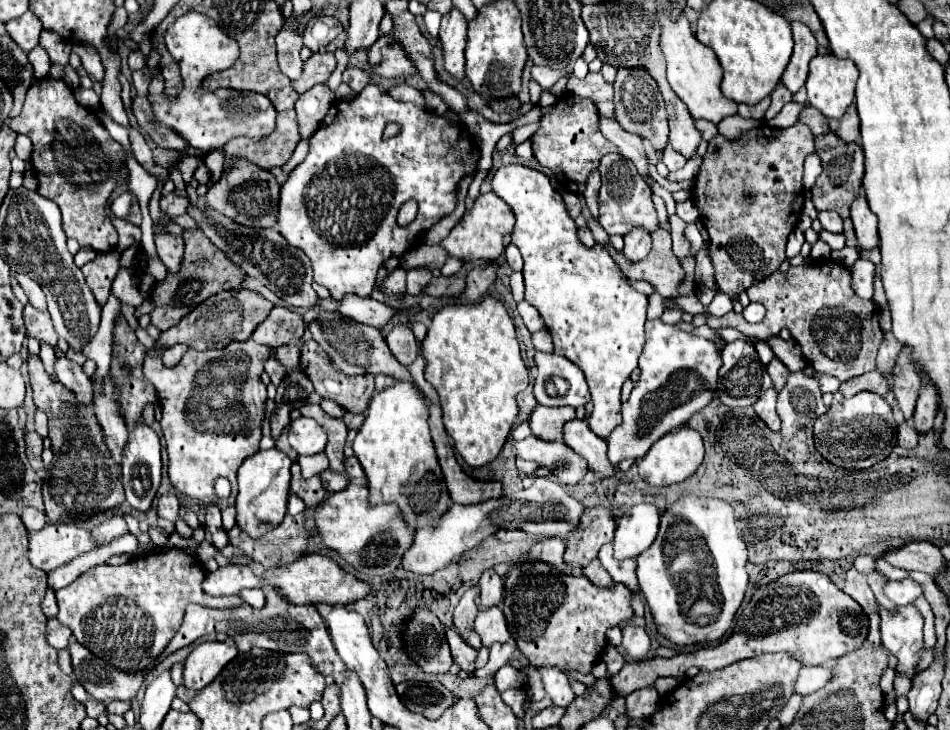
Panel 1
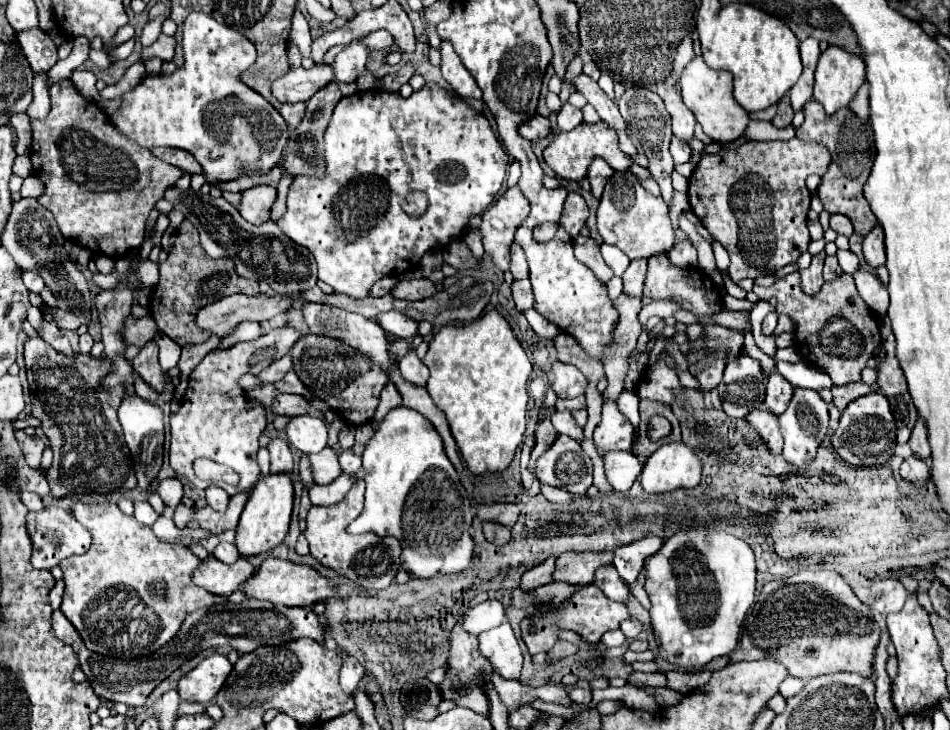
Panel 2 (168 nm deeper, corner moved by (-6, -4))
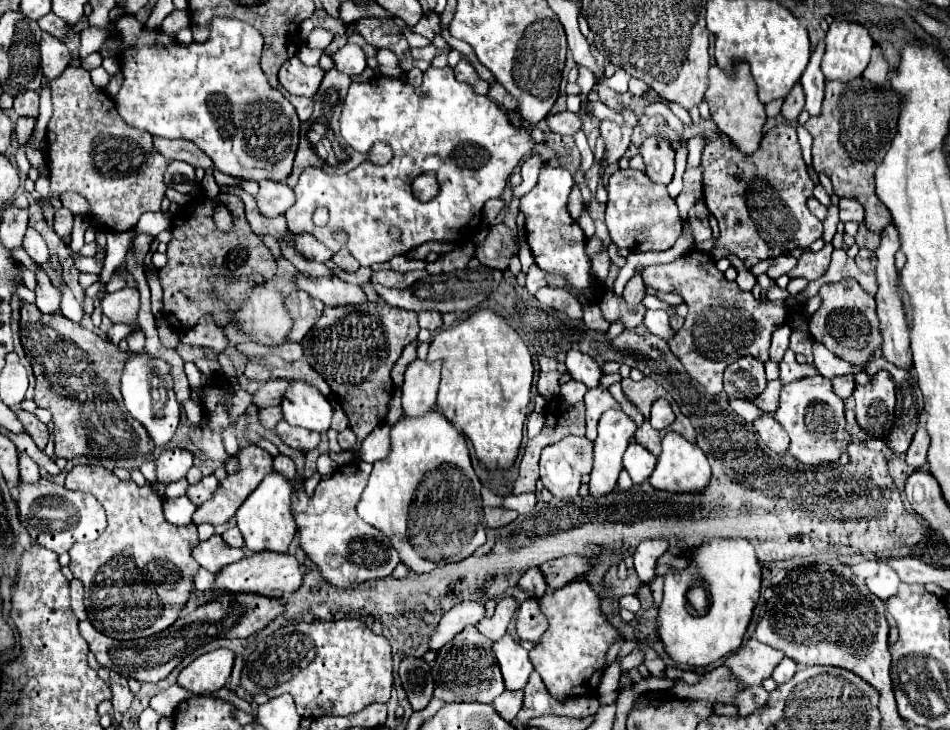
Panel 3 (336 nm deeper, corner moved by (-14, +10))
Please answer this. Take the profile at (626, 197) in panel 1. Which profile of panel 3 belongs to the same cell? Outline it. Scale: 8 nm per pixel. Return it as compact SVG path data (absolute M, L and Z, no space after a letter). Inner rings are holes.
M632 168L616 170L608 178L606 226L610 230L612 242L618 248L628 248L630 252L670 250L682 234L678 208L676 208L676 202L668 196L666 186L654 184L644 172L638 172Z

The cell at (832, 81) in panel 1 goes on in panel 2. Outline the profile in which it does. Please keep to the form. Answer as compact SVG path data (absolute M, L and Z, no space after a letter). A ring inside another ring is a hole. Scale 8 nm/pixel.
M830 46L822 52L814 78L814 100L820 102L830 116L840 108L846 108L858 88L866 82L864 60L842 48Z

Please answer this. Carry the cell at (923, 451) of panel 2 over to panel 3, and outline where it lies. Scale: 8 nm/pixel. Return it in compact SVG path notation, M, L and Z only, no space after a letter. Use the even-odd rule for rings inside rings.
M924 428L916 430L916 436L910 444L910 448L906 450L906 462L912 470L922 470L926 466L926 454L928 454L928 446L930 446L930 438L926 434Z

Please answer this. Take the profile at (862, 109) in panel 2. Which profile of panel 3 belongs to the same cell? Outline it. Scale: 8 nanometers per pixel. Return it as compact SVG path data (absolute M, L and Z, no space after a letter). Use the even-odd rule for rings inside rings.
M876 44L874 50L872 50L872 60L870 60L870 64L868 64L868 68L864 70L862 76L864 76L866 80L870 80L870 82L884 84L886 78L888 78L888 72L890 72L890 66L888 66L888 62L886 62L884 56L882 56L880 46Z

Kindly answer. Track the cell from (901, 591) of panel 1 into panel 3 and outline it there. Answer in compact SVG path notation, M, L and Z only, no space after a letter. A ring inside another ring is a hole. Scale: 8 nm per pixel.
M886 564L880 566L880 570L878 570L876 576L866 578L866 586L868 586L870 592L876 594L880 600L888 600L890 596L894 596L894 590L898 588L898 584L900 584L898 574L896 574L890 566L886 566Z

